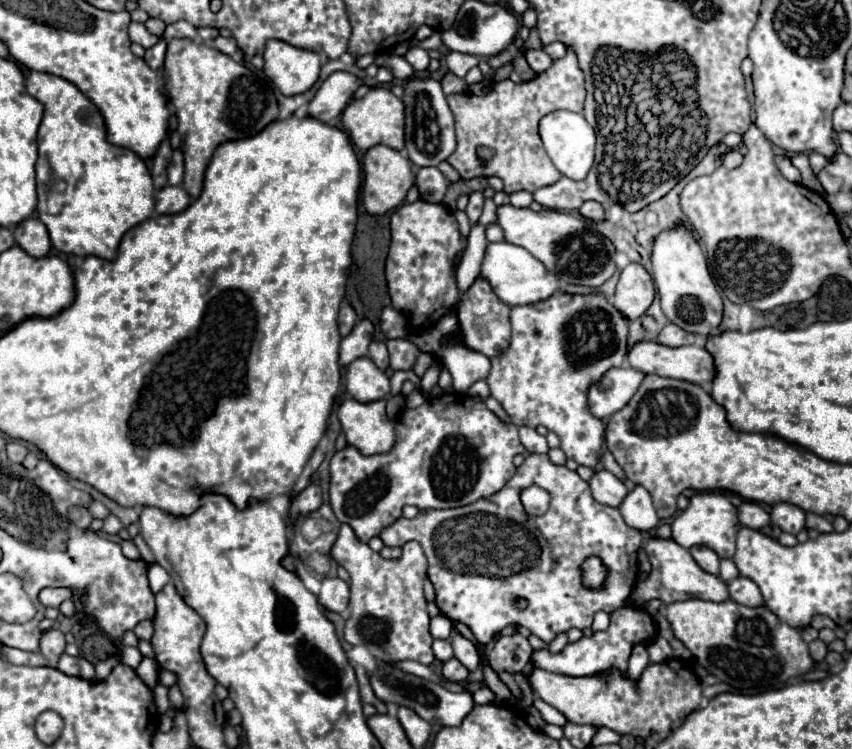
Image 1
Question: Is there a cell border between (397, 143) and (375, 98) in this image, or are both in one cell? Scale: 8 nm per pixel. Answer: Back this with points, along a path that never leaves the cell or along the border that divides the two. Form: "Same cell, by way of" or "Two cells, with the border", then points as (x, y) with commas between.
Same cell, by way of (389, 141)

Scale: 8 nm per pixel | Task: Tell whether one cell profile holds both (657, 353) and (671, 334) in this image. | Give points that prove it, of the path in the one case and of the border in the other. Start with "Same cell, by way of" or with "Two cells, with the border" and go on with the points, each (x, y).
Two cells, with the border (656, 341), (659, 344), (663, 344), (663, 346), (668, 346), (669, 348), (691, 346)

